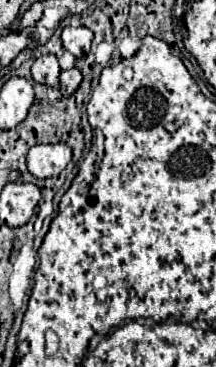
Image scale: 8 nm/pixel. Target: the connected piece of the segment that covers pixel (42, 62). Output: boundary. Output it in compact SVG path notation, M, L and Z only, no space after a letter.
M41 55L35 59L31 67L31 75L35 83L59 87L59 61L55 55Z

